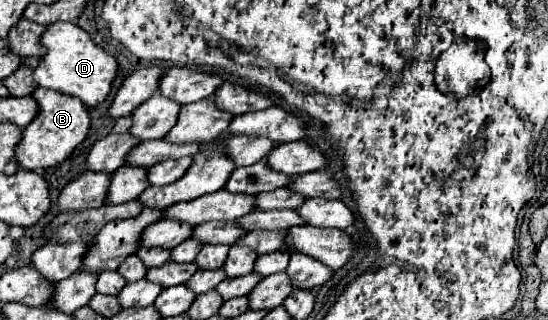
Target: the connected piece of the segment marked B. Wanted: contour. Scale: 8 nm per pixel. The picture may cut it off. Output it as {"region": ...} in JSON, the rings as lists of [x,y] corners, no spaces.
{"region":[[[38,87],[32,97],[40,105],[40,113],[36,119],[24,129],[22,141],[16,147],[16,159],[20,165],[28,171],[38,171],[38,169],[48,169],[64,163],[72,151],[86,139],[90,131],[90,115],[84,107],[84,103],[72,95],[64,95],[52,89]]]}

